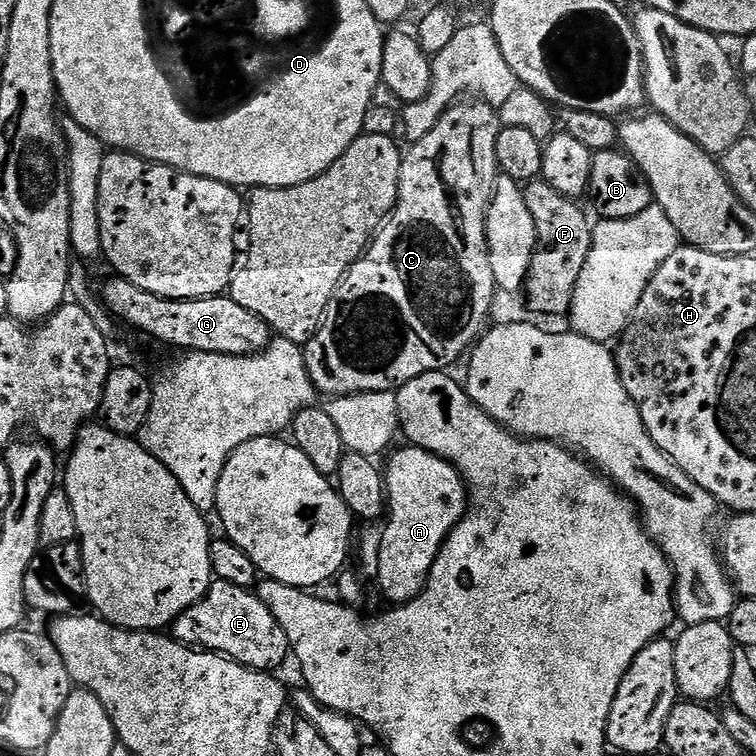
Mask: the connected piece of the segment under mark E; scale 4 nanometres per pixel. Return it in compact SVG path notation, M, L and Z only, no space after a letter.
M219 579L212 583L208 593L199 602L190 606L190 610L186 610L170 625L170 635L179 644L187 644L190 648L198 648L205 652L219 652L220 655L229 656L231 660L258 672L276 670L276 667L290 656L286 630L278 626L274 614L270 614L267 606L256 597L255 591L239 588Z

